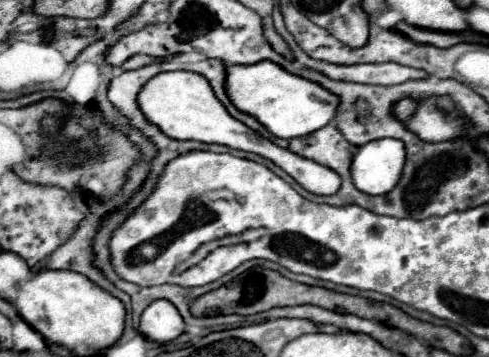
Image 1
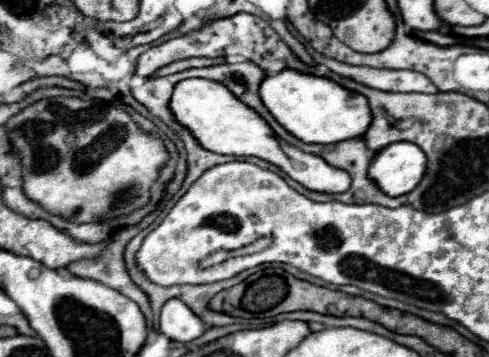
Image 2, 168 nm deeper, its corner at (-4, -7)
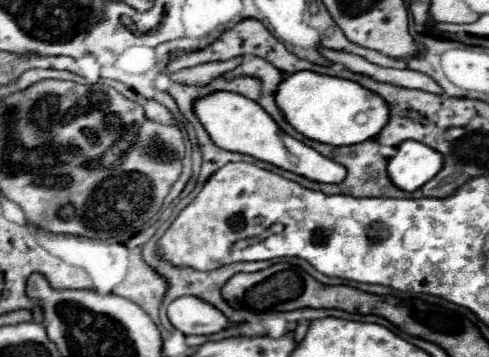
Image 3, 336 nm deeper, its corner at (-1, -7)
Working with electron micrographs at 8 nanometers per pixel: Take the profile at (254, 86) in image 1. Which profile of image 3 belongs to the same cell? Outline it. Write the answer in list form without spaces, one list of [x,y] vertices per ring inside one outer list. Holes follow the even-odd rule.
[[[298,71],[280,81],[276,89],[276,105],[286,121],[304,137],[328,145],[356,145],[374,139],[388,121],[388,107],[380,95],[360,87],[354,81],[312,71]]]

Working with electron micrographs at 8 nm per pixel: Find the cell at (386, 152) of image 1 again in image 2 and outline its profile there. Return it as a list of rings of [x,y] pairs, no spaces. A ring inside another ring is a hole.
[[[409,141],[391,143],[379,151],[371,163],[369,177],[391,197],[411,193],[425,175],[427,157]]]

